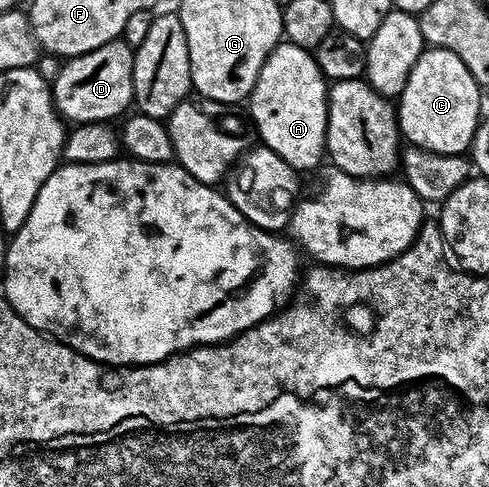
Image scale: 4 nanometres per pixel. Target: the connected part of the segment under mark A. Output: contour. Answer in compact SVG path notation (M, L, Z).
M280 42L278 46L265 58L265 66L261 66L261 74L257 74L257 82L249 97L251 104L251 120L259 131L259 136L266 147L273 151L289 166L306 174L310 168L318 166L325 160L327 151L327 93L329 81L323 71L317 66L314 55L308 49Z

